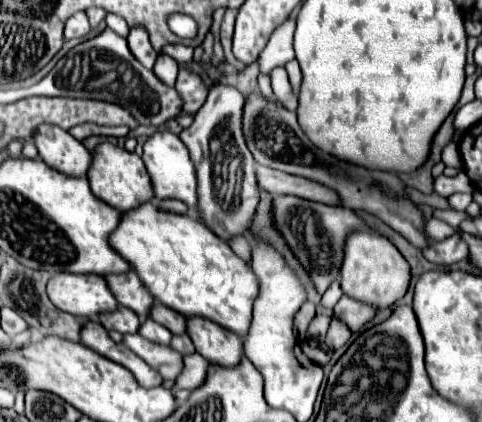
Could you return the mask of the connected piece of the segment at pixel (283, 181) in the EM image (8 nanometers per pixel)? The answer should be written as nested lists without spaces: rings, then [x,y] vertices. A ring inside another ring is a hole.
[[[256,166],[256,180],[258,180],[260,190],[268,194],[292,194],[292,196],[308,198],[322,204],[340,204],[340,198],[330,188],[326,190],[322,184],[318,186],[312,180],[290,176],[278,170],[270,170],[266,166]]]

